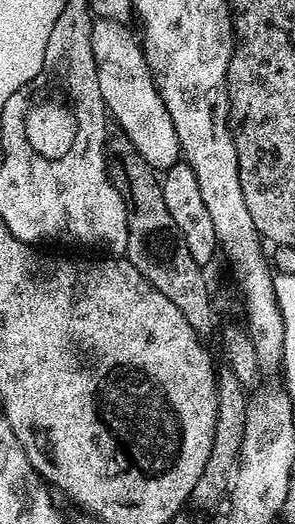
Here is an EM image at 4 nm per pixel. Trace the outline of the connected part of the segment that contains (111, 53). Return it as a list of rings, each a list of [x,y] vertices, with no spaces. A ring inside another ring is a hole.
[[[93,19],[90,30],[90,46],[94,46],[94,66],[98,70],[98,87],[102,89],[104,104],[108,107],[108,115],[118,127],[124,131],[129,140],[131,151],[137,152],[153,170],[167,170],[181,159],[178,134],[170,116],[160,98],[160,91],[156,89],[156,78],[148,68],[144,57],[144,49],[135,31],[131,32],[128,24],[117,20]]]

